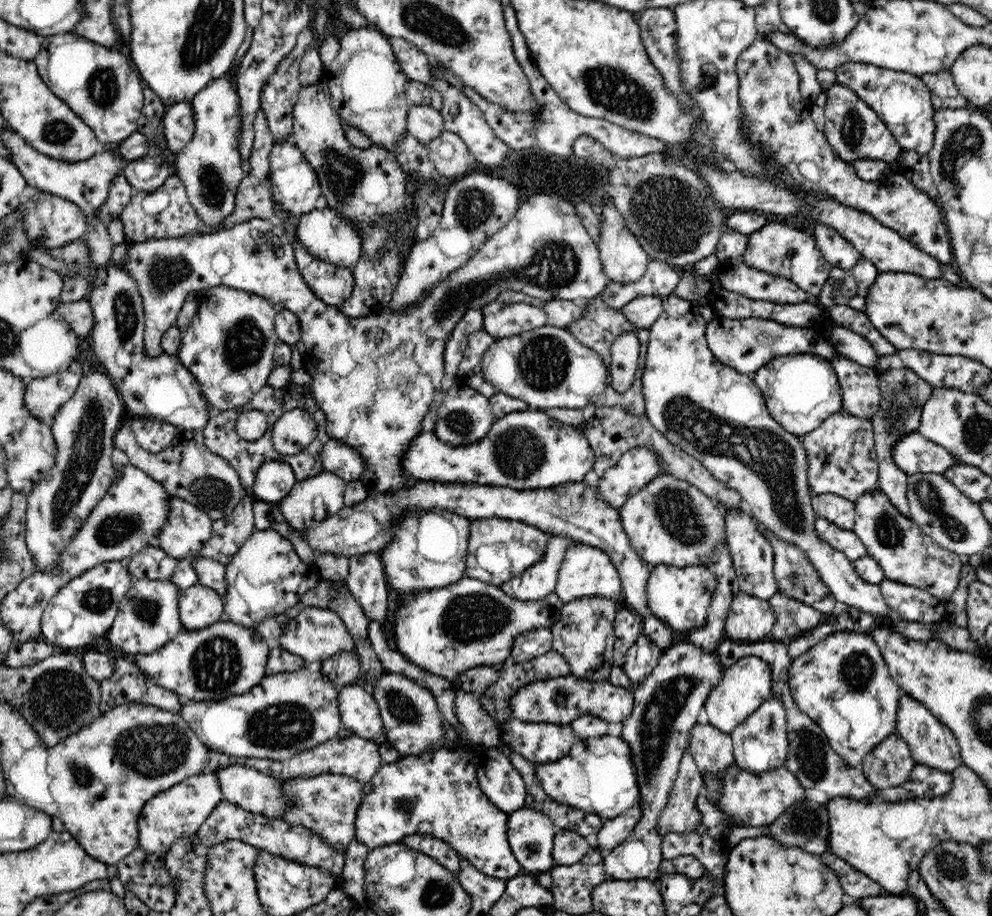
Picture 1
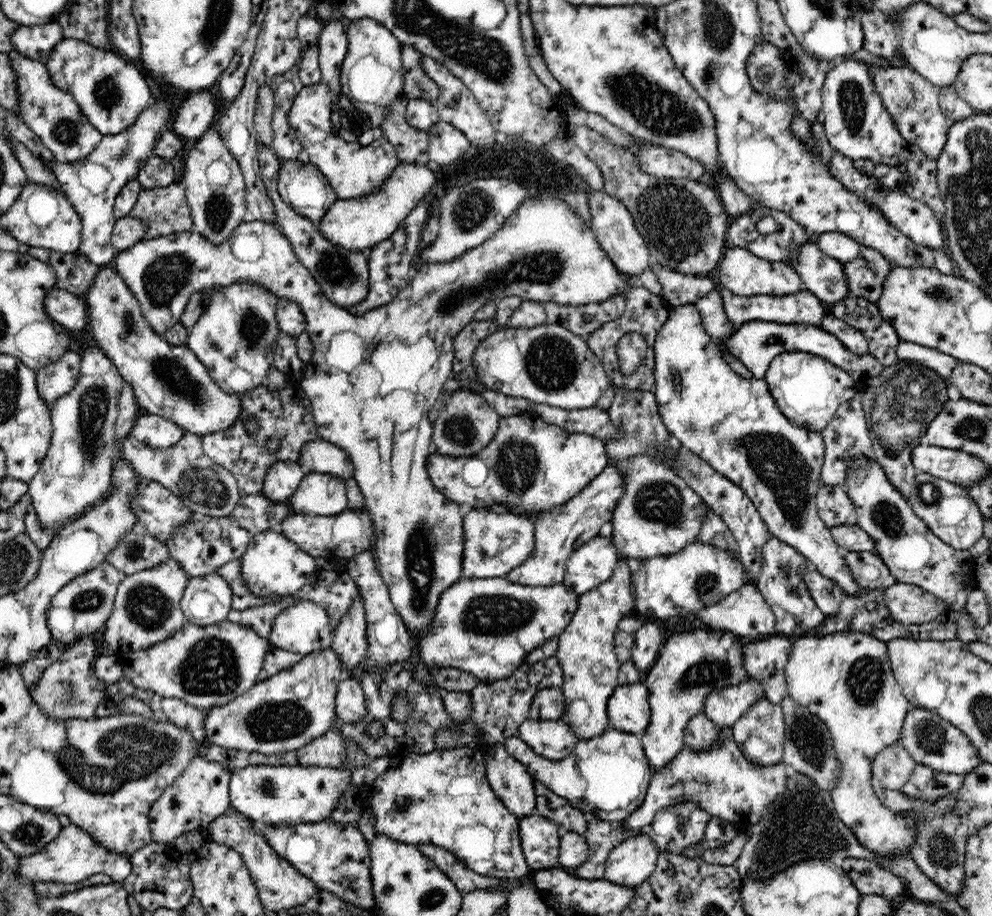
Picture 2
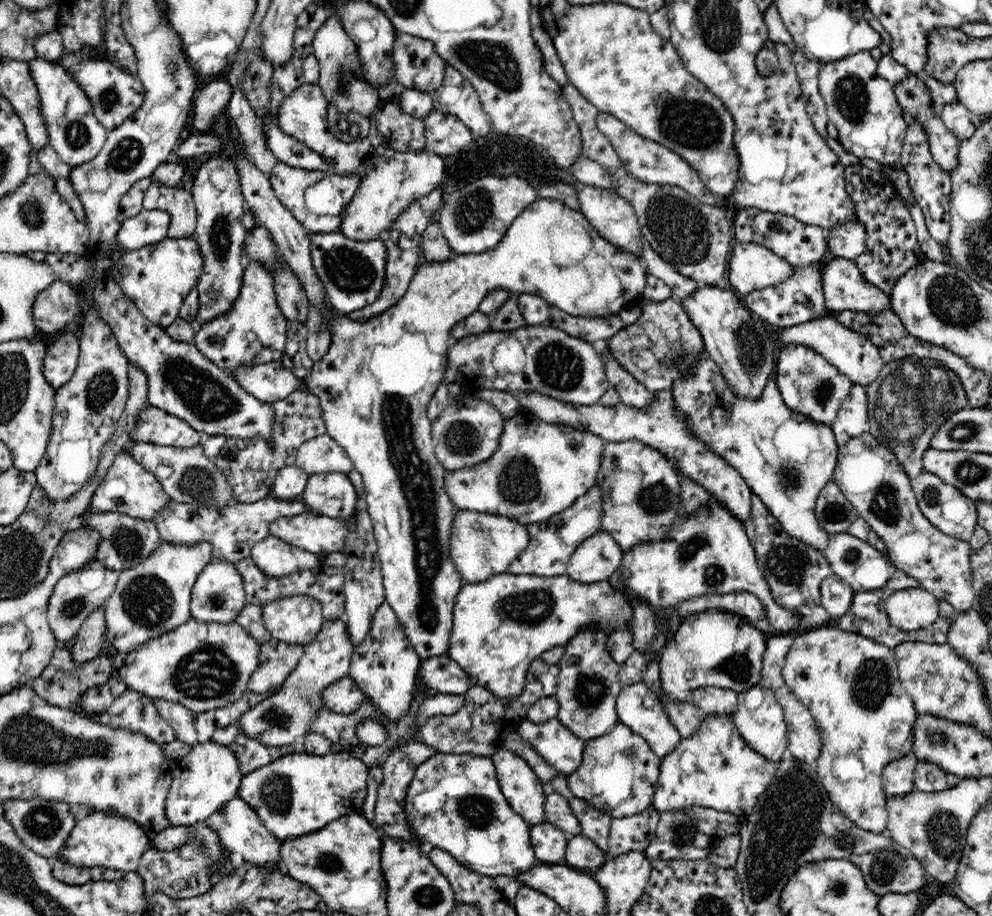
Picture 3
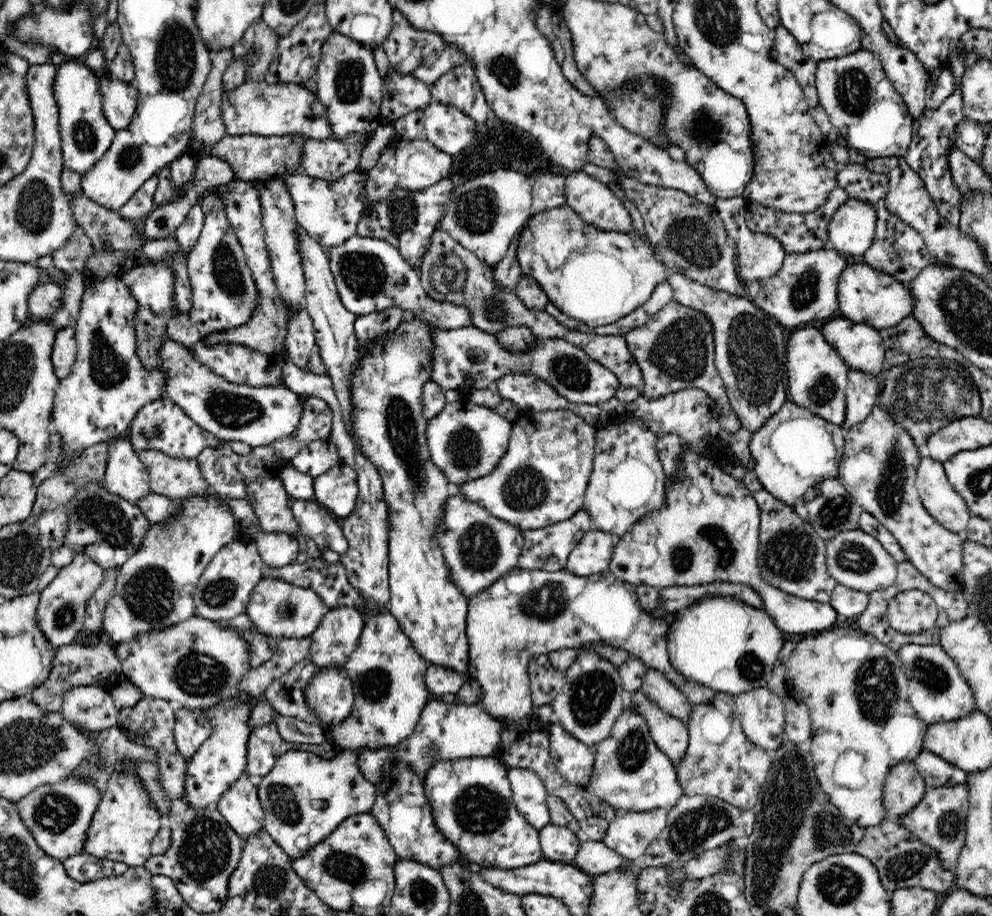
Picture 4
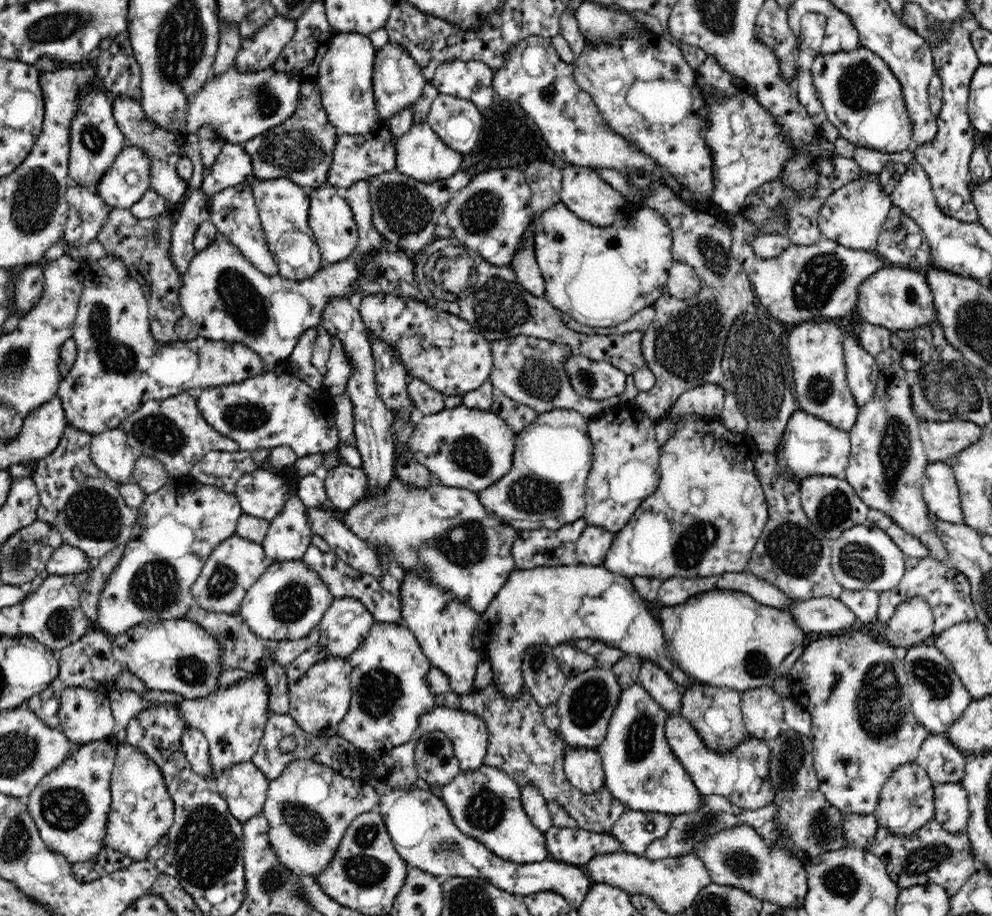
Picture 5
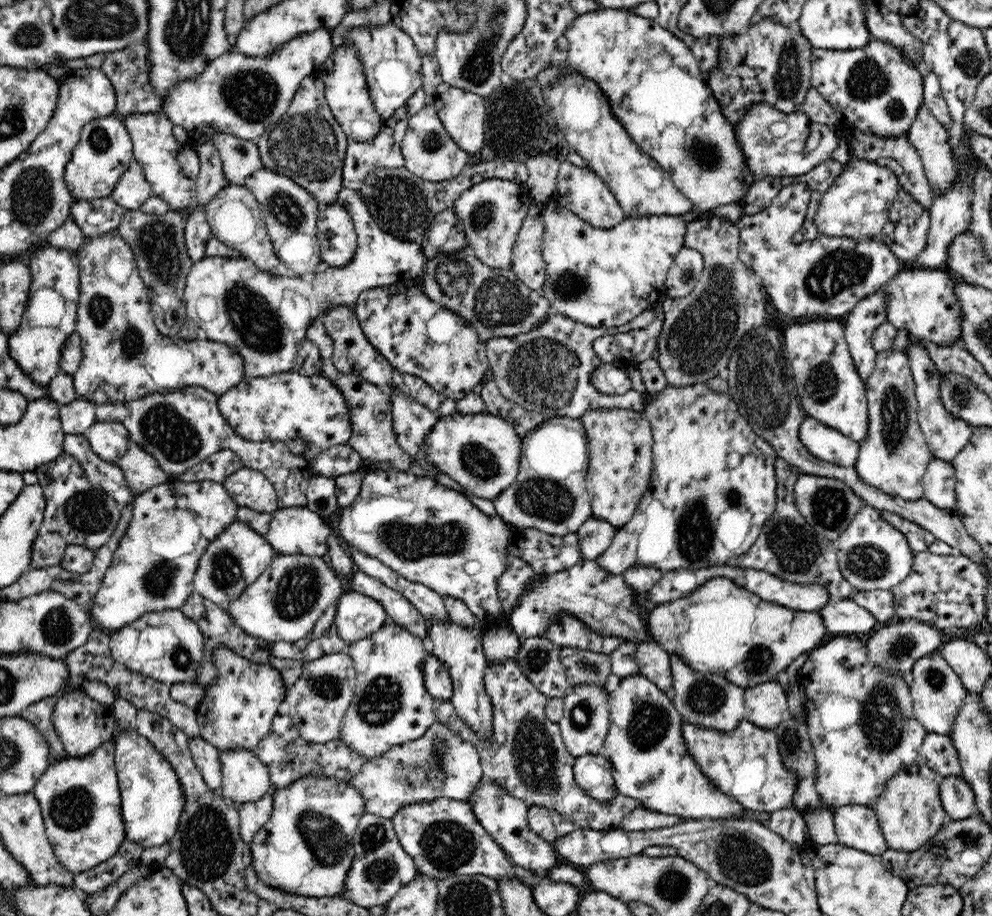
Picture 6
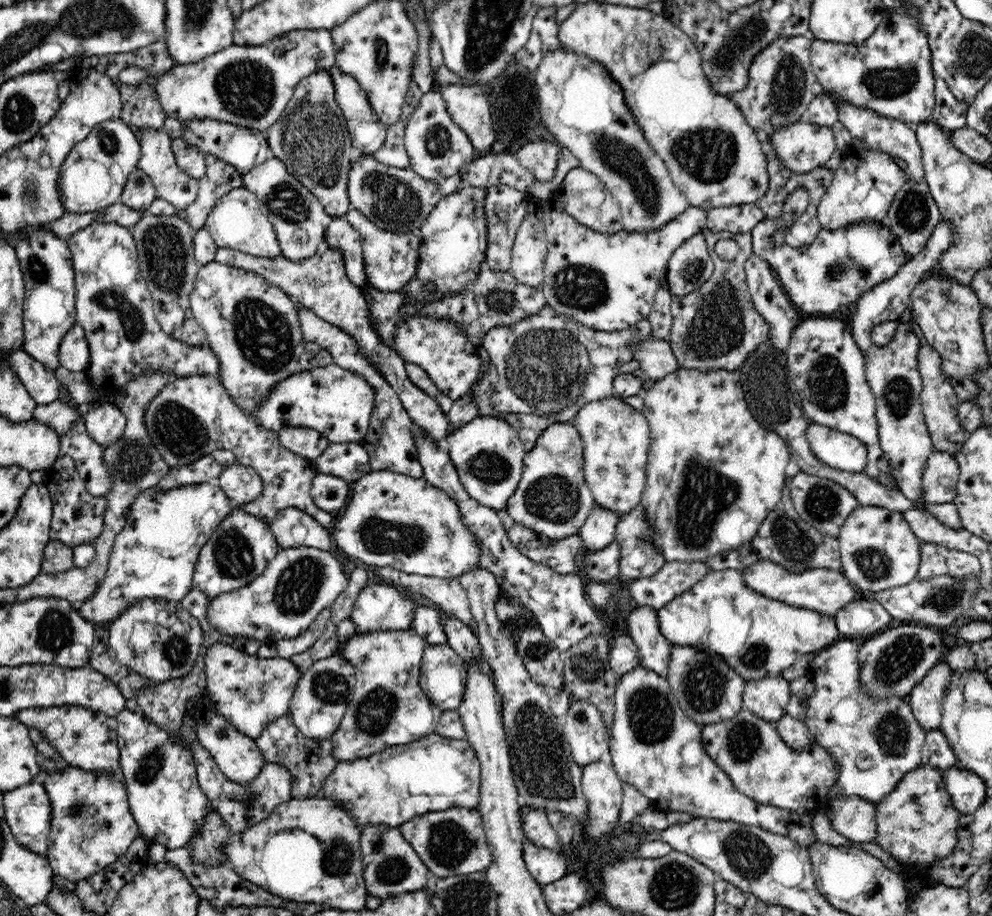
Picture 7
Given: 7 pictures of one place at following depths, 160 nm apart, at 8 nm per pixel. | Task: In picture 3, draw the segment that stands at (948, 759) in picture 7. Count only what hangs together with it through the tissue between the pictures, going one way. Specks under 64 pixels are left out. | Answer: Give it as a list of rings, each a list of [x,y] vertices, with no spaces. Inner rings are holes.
[[[919,761],[912,777],[914,777],[914,788],[926,793],[954,788],[963,779],[947,773],[938,765],[928,761]]]

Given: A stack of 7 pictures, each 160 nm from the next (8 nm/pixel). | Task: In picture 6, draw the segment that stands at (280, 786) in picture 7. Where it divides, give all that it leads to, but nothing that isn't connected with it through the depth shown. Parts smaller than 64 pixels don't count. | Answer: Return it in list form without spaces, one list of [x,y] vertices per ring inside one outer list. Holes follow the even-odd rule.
[[[270,792],[258,802],[235,805],[241,822],[241,837],[247,846],[253,841],[257,832],[268,822],[273,810],[272,804],[273,797]]]

